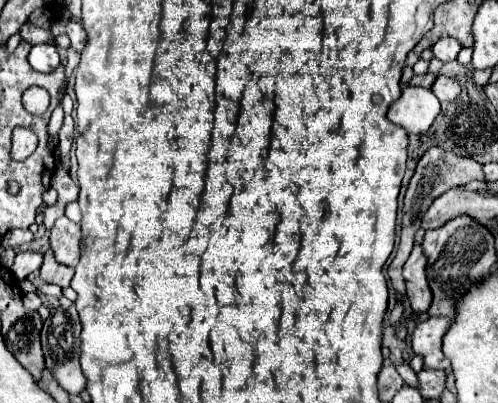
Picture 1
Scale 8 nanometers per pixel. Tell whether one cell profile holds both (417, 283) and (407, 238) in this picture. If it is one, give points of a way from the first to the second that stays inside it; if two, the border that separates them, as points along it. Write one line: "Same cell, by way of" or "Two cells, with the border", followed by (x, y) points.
Two cells, with the border (407, 295), (402, 271), (404, 263), (406, 263), (406, 261), (408, 260), (408, 257), (412, 252), (413, 246), (415, 245)

